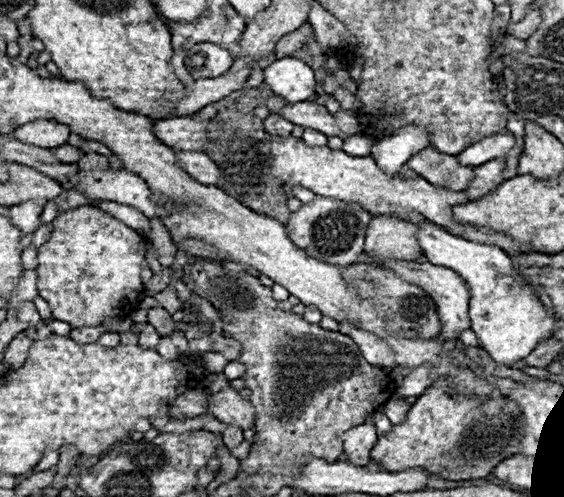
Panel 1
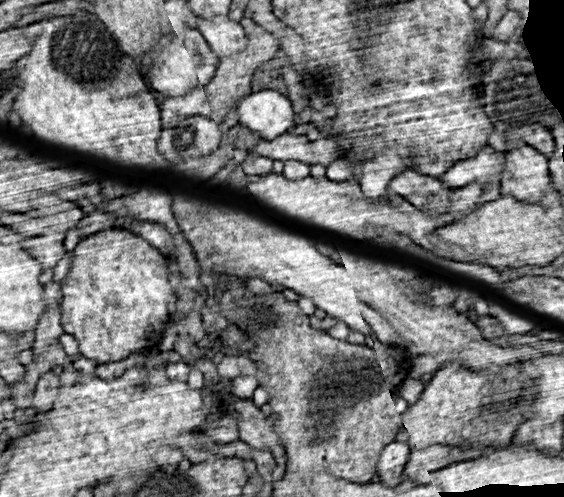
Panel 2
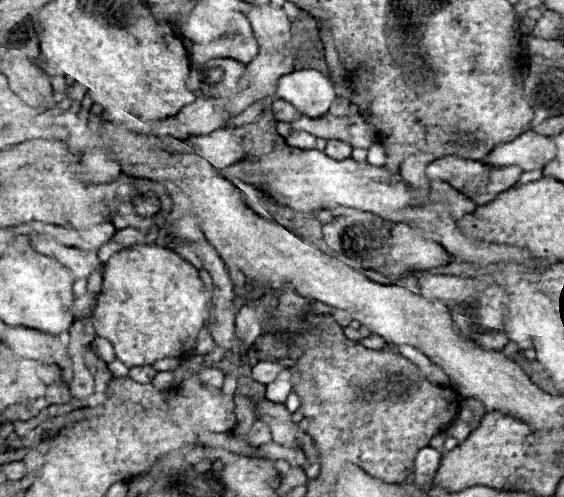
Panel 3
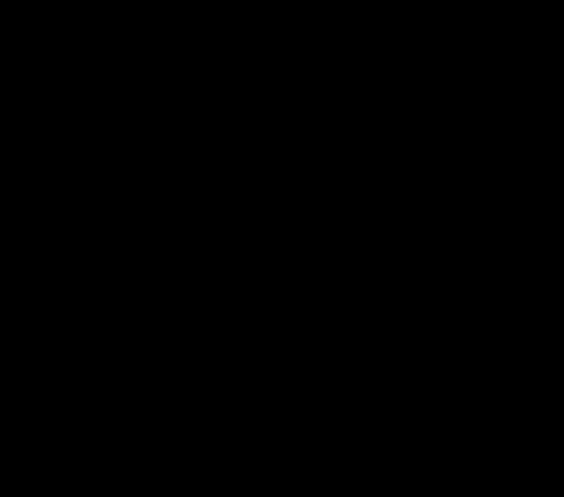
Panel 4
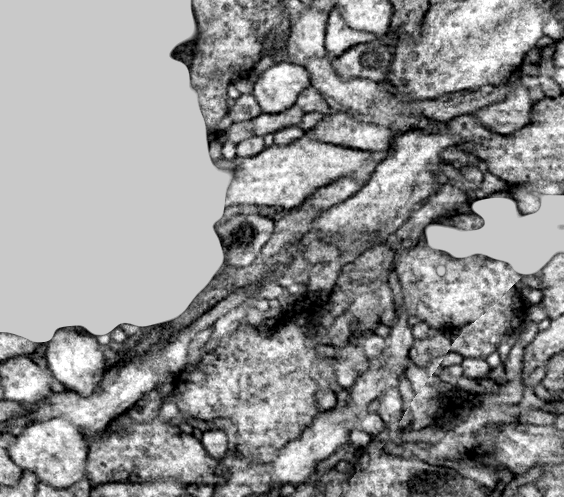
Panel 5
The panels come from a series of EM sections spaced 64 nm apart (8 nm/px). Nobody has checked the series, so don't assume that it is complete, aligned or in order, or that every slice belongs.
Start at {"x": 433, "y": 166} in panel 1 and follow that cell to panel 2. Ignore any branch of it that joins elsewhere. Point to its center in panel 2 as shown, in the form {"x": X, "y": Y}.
{"x": 431, "y": 196}

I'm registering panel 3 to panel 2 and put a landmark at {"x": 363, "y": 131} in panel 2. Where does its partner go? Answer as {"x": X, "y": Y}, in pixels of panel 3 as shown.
{"x": 403, "y": 117}

